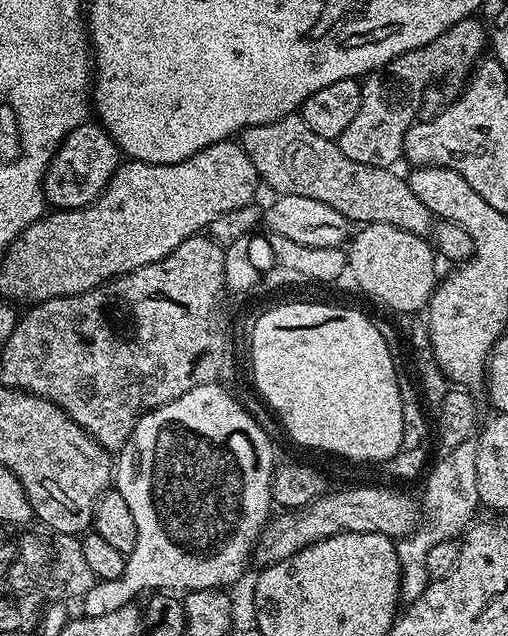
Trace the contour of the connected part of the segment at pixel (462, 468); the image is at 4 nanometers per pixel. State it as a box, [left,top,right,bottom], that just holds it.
[395,440,481,604]

